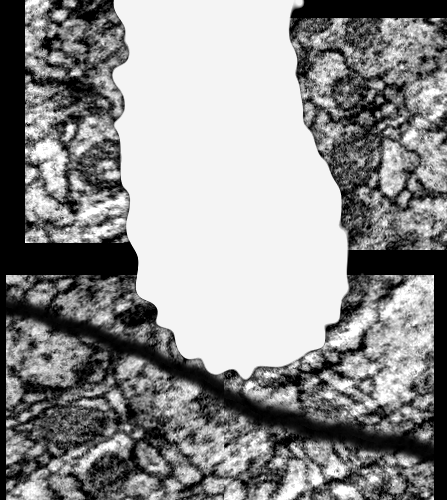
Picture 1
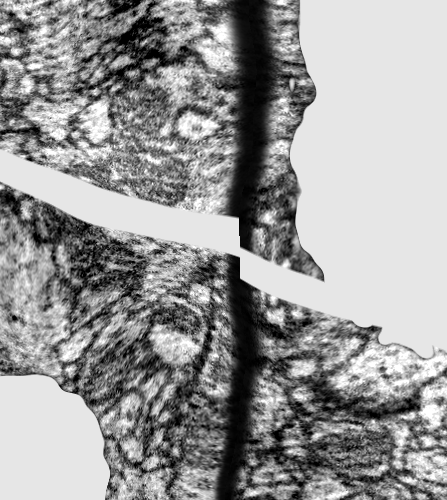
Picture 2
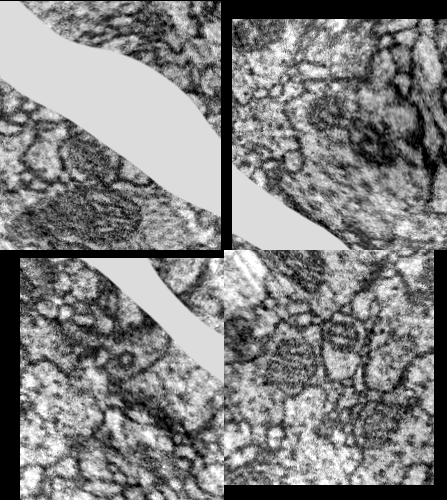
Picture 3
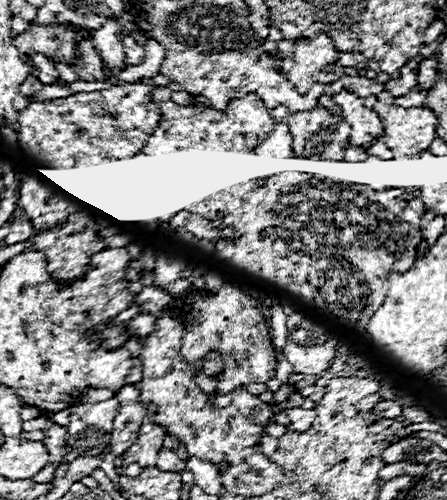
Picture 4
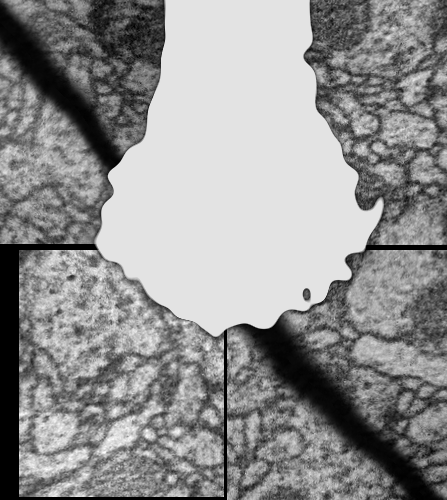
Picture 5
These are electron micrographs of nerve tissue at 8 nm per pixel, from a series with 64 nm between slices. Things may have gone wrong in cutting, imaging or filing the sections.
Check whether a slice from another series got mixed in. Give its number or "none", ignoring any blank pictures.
none

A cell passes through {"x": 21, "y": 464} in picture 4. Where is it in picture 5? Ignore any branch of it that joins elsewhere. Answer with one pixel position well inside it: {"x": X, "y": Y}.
{"x": 52, "y": 433}

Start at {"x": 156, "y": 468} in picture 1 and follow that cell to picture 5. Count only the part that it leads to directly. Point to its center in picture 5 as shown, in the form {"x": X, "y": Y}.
{"x": 189, "y": 394}

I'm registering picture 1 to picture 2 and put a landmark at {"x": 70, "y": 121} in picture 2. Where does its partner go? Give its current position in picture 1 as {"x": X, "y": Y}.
{"x": 417, "y": 162}

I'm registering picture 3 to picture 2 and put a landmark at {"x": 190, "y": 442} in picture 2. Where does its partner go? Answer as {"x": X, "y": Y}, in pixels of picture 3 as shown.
{"x": 364, "y": 429}

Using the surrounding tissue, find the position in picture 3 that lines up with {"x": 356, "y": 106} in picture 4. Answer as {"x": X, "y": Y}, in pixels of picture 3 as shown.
{"x": 56, "y": 131}

